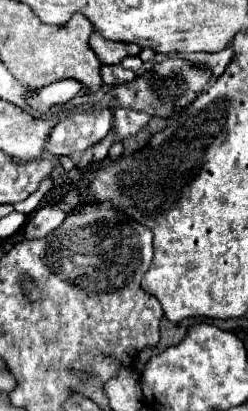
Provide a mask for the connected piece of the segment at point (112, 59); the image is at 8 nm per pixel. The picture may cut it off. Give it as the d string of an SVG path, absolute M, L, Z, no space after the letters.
M99 32L91 34L89 46L93 48L93 52L101 60L101 64L119 64L125 56L137 56L141 50L137 44L131 44L131 42L105 40Z

